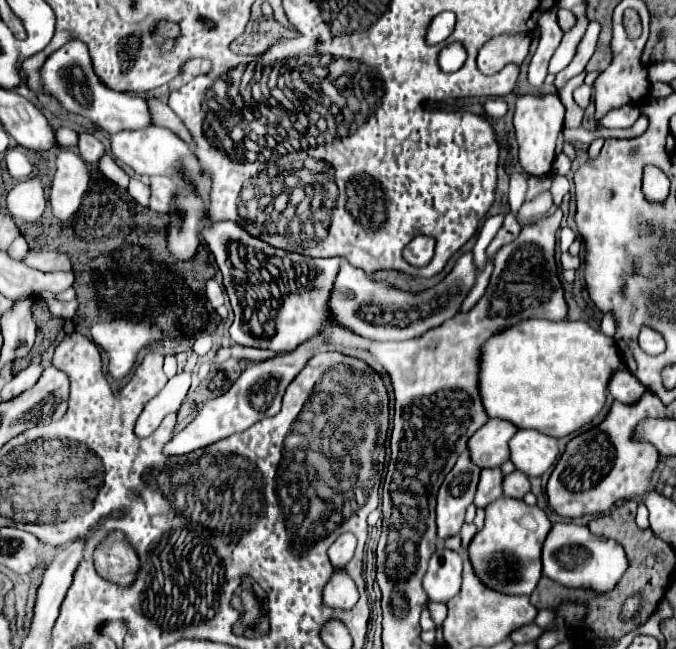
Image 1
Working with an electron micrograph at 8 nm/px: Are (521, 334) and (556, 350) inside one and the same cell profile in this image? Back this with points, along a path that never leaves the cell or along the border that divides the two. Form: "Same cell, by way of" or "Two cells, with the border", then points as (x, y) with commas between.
Same cell, by way of (539, 340)

